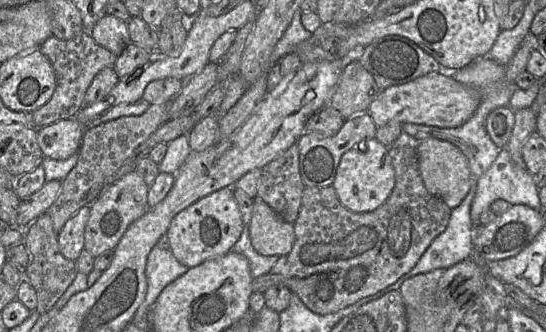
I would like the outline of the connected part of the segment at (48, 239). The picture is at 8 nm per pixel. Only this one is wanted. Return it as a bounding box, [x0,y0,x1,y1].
[24,212,78,315]

